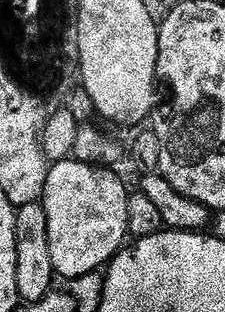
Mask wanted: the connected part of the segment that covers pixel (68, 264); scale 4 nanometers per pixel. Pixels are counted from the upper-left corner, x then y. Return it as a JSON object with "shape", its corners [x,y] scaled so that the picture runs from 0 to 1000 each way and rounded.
{"shape":[[[289,510],[244,519],[213,545],[213,571],[200,580],[196,622],[187,628],[187,654],[204,676],[204,728],[222,753],[222,830],[240,843],[240,869],[253,891],[280,894],[289,904],[320,904],[364,881],[400,881],[404,872],[449,872],[493,840],[498,827],[556,795],[560,772],[551,760],[573,756],[569,744],[569,625],[578,615],[573,596],[551,596],[551,580],[524,558],[498,554],[493,538],[449,535],[436,529],[391,529],[373,516],[342,516],[333,510]]]}

